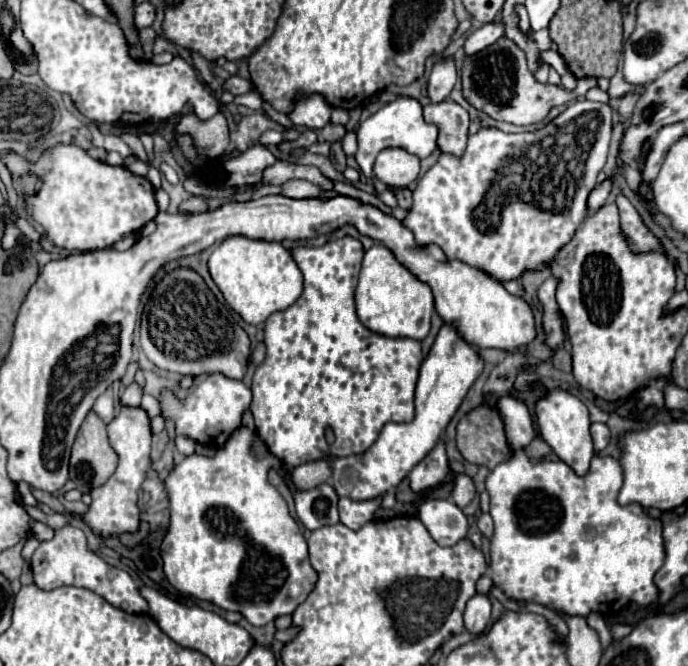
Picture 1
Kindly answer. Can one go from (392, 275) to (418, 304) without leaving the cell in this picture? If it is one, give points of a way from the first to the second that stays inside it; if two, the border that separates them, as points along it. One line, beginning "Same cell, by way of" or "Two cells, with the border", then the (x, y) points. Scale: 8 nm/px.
Same cell, by way of (413, 284), (422, 300)

